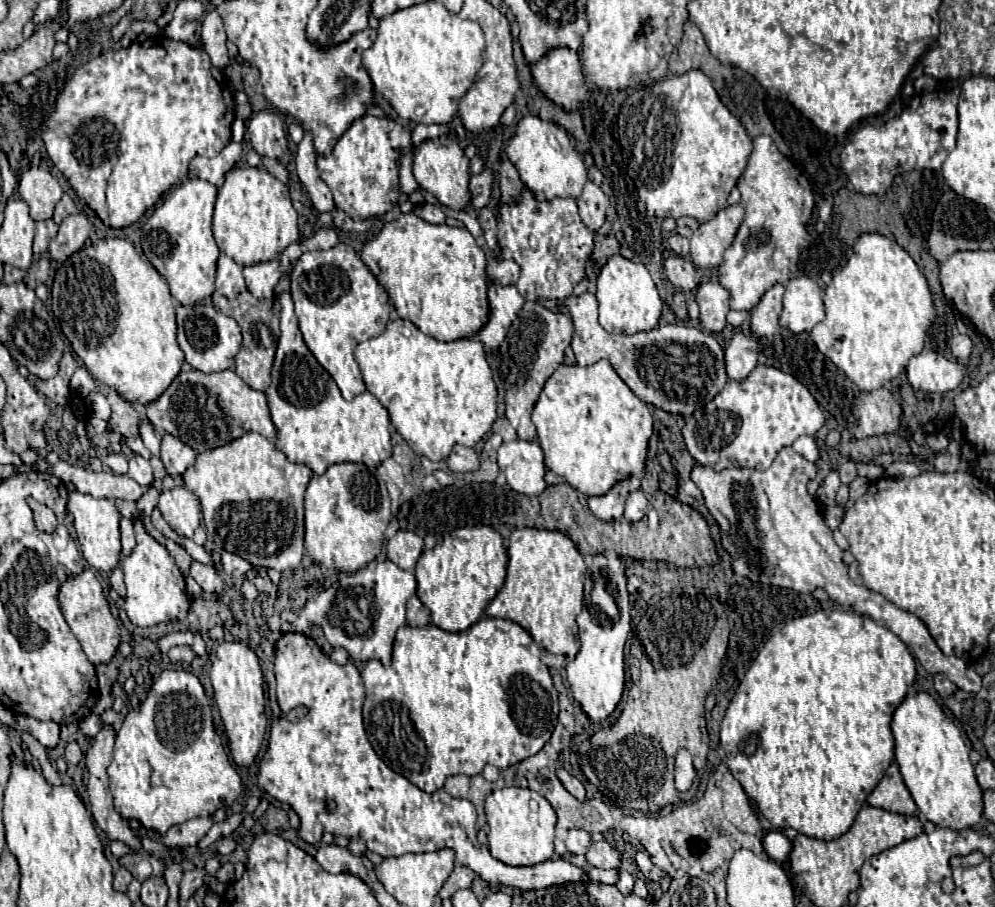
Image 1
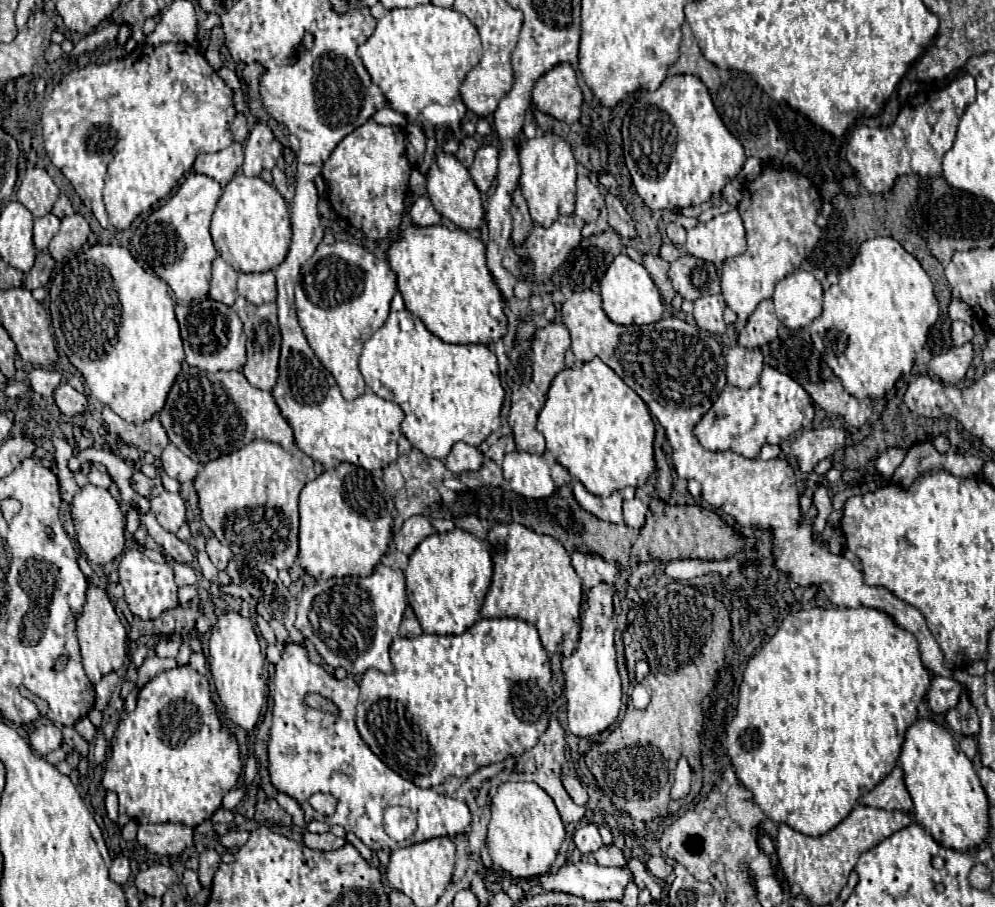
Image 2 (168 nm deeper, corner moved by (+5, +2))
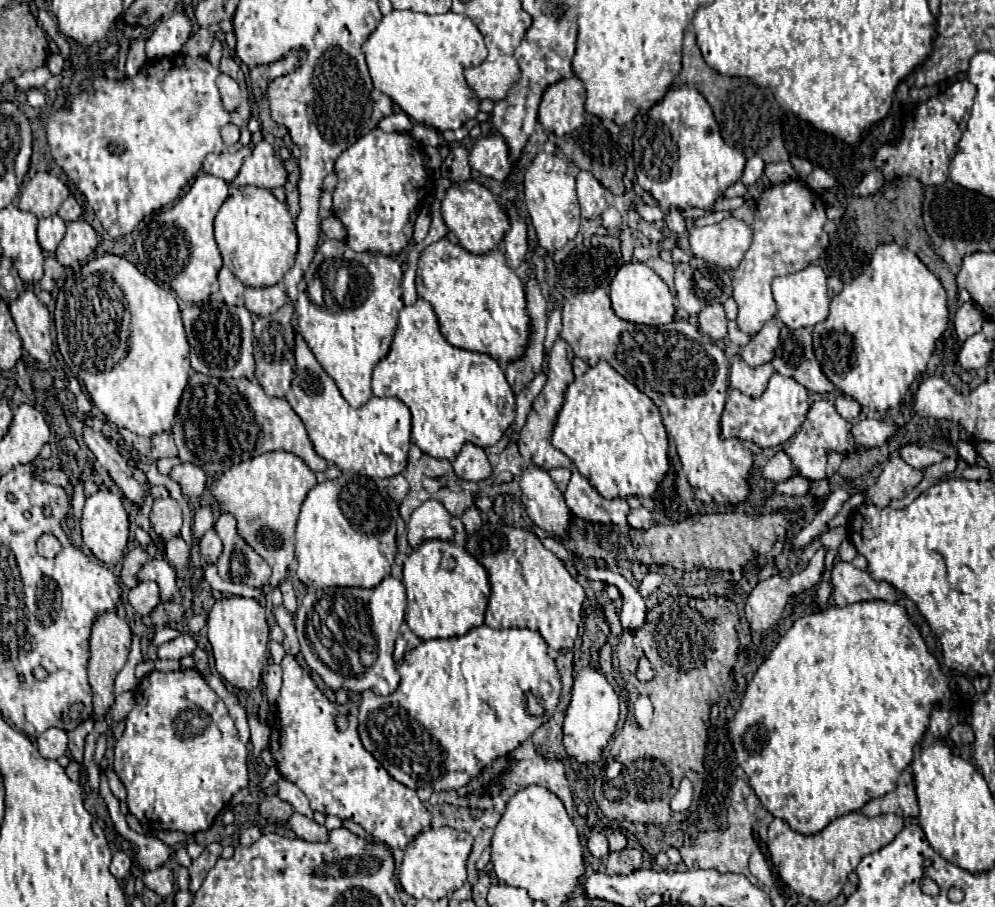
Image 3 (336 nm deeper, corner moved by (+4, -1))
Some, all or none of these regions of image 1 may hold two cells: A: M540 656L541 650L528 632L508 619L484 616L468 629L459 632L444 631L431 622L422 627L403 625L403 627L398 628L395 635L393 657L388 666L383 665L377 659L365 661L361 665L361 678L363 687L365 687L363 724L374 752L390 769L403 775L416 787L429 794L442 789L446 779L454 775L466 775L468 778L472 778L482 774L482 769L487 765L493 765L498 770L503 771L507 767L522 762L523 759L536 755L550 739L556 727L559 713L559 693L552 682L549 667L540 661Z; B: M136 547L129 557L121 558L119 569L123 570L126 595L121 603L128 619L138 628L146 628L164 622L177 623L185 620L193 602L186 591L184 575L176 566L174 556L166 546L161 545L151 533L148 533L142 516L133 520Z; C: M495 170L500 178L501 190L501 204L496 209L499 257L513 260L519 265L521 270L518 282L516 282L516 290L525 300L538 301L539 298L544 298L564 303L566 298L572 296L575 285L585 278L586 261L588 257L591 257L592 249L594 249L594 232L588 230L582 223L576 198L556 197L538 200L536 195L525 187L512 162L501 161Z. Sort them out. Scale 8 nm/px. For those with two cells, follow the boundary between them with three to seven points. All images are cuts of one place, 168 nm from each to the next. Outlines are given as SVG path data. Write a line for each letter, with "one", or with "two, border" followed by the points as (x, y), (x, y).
A: one
B: one
C: two, border (524, 185), (515, 200), (501, 202)

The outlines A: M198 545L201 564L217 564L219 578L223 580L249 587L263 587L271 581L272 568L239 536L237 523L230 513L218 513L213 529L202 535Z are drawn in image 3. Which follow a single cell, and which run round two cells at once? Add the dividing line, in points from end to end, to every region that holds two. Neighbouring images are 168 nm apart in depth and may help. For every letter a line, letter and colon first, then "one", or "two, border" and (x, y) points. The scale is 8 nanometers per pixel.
A: two, border (214, 529), (222, 542), (222, 550), (218, 556), (217, 563)

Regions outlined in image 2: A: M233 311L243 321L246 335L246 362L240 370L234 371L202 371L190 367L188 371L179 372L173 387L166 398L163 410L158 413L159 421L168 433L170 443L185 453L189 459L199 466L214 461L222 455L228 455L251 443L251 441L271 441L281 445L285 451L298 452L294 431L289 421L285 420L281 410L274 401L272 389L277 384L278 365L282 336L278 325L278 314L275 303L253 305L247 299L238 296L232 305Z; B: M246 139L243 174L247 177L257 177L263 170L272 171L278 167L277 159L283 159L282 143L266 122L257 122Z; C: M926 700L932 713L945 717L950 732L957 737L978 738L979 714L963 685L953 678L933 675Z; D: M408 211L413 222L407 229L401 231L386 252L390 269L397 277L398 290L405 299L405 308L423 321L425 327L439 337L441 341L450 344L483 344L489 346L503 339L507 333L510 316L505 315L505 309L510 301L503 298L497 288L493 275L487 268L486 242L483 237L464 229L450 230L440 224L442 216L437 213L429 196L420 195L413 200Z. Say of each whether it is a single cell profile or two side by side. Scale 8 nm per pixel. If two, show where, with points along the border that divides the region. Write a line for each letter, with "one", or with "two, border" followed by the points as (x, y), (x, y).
A: two, border (241, 369), (245, 378), (253, 386), (271, 392)
B: one
C: two, border (963, 689), (956, 705), (943, 715)
D: two, border (411, 224), (417, 226), (439, 224)

